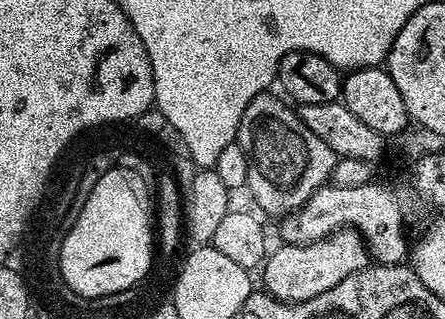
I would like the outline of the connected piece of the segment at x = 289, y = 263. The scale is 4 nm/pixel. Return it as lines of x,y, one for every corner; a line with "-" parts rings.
342,229
333,234
309,243
306,247
298,243
281,245
277,252
270,254
263,264
265,271
264,290
274,299
283,303
302,303
311,297
319,297
327,289
335,289
351,273
362,271
370,266
371,256
365,246
365,238
359,231

